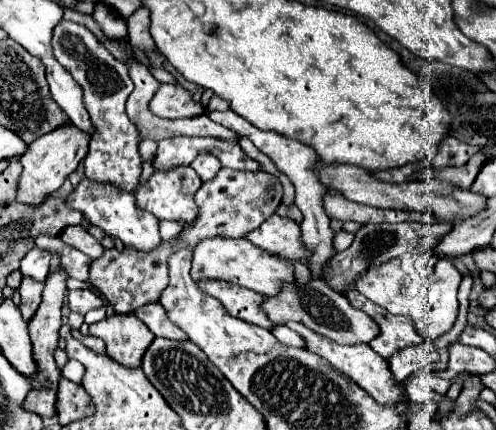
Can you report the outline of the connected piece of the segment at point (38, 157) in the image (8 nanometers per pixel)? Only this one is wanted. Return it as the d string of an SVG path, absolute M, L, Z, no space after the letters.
M71 125L51 131L49 135L43 135L35 143L31 143L27 151L21 155L23 173L17 185L17 201L29 207L39 207L41 203L45 203L45 199L51 197L63 185L67 175L77 169L87 151L89 151L89 135Z

